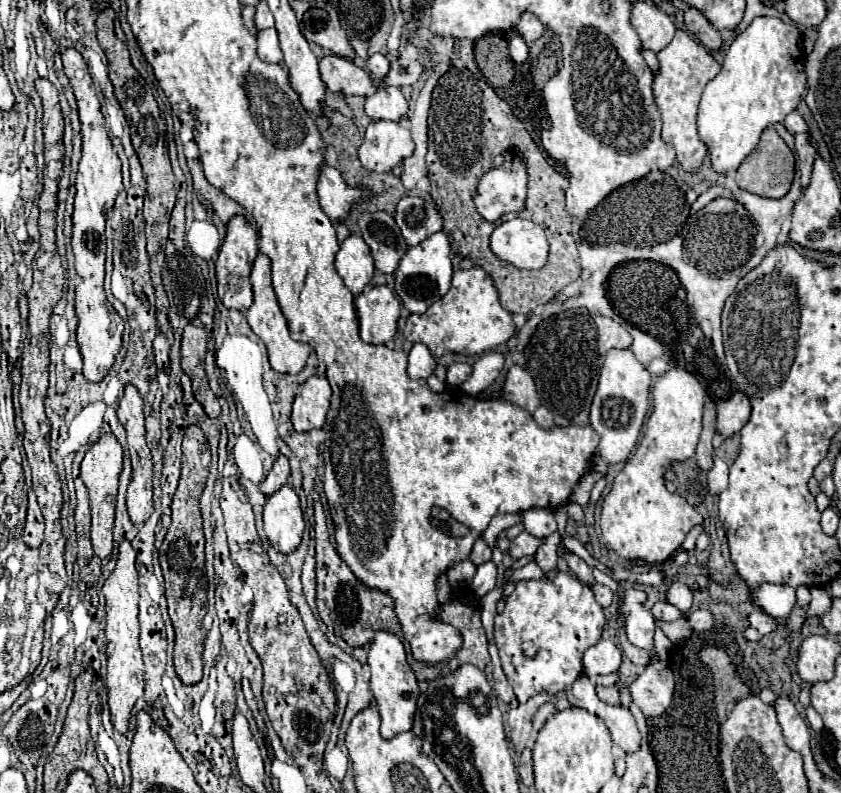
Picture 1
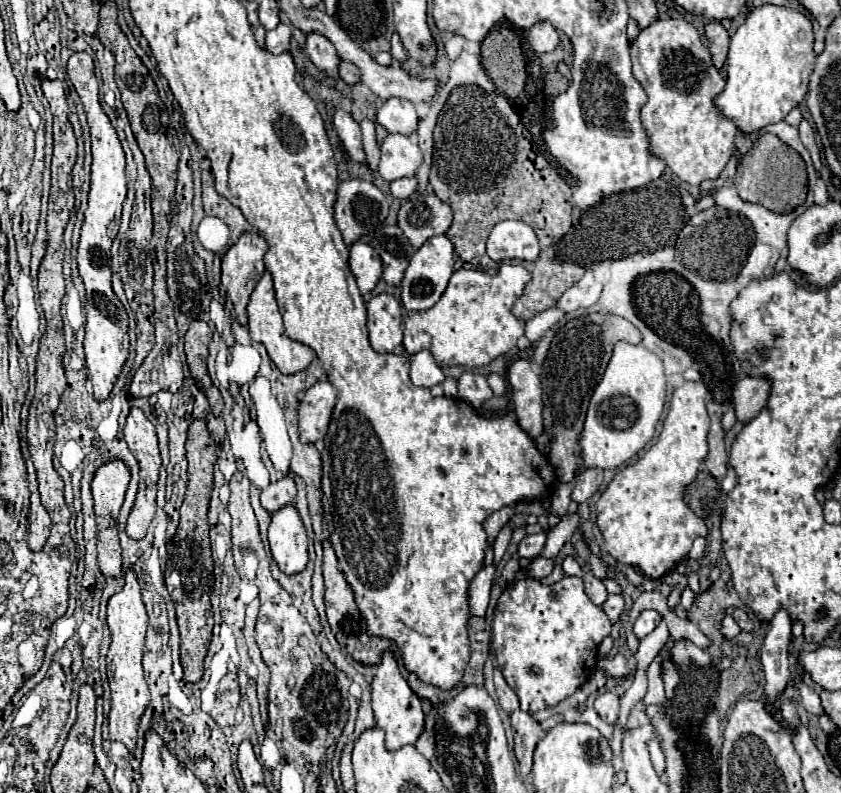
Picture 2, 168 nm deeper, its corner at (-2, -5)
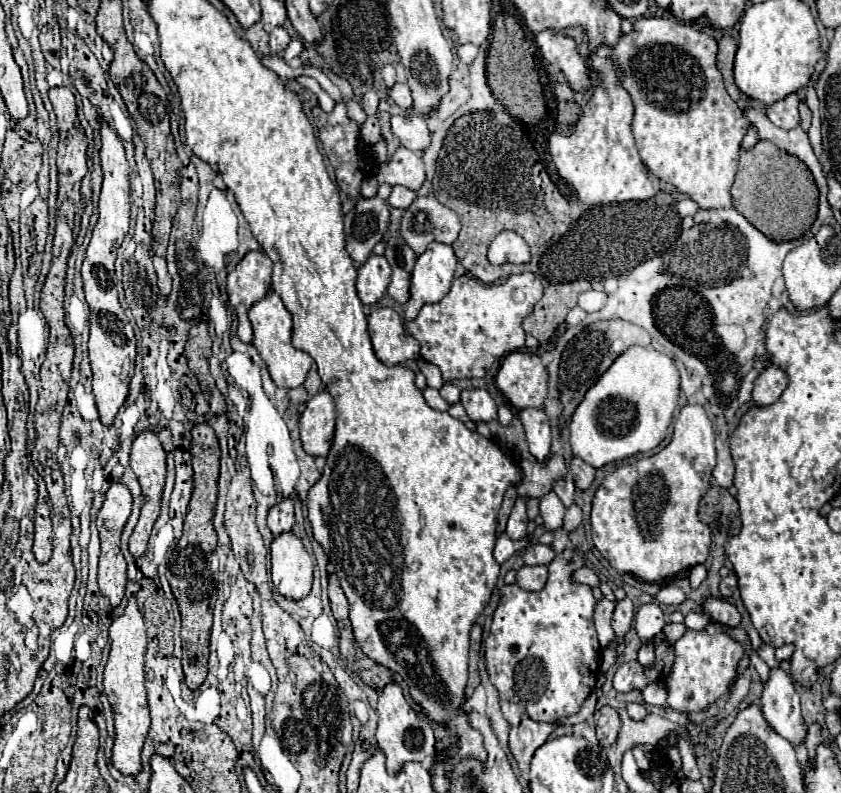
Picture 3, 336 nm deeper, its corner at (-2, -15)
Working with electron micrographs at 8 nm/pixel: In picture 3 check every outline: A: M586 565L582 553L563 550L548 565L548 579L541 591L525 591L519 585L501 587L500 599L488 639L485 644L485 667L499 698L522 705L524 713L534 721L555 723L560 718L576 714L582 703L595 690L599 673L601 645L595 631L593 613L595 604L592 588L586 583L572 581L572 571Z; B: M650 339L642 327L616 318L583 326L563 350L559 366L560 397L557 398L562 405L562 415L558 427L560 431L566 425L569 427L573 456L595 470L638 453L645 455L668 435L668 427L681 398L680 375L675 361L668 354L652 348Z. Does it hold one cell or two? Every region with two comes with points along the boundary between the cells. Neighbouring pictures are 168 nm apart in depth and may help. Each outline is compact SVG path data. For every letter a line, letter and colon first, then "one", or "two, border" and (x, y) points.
A: one
B: two, border (650, 346), (632, 345), (626, 348), (585, 393), (567, 425)

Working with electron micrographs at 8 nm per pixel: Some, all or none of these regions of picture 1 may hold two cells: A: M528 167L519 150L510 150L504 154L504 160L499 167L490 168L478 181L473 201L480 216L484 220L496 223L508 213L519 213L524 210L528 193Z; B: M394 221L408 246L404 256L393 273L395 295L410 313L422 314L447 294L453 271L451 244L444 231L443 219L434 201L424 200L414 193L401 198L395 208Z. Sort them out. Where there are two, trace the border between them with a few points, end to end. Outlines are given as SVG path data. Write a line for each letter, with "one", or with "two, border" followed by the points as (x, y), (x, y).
A: one
B: two, border (441, 231), (438, 230), (408, 247)

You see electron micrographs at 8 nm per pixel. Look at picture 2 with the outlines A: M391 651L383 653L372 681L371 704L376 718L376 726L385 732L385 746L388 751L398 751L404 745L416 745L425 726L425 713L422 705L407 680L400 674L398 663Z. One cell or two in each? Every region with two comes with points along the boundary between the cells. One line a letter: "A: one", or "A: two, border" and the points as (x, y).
A: one

